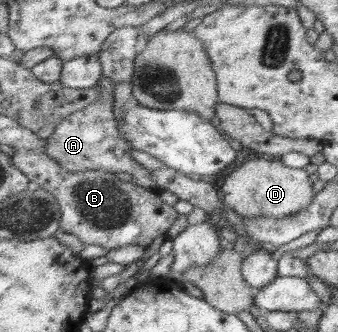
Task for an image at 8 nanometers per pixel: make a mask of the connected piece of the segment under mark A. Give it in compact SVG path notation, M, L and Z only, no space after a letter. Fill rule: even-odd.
M103 74L101 81L95 87L101 90L101 99L88 105L83 111L76 111L67 120L63 120L56 128L54 135L46 140L44 153L54 158L62 168L72 172L102 170L112 174L128 173L132 175L135 184L158 190L152 171L138 164L130 156L129 150L134 150L134 147L130 141L126 140L124 133L120 131L119 122L114 118L112 106L114 106L115 83Z

